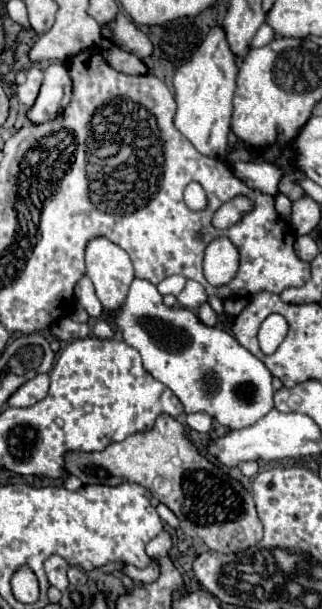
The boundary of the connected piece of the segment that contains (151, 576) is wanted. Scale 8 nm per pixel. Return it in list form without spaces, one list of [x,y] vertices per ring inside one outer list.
[[[152,561],[152,565],[144,567],[144,569],[138,569],[138,567],[132,567],[132,565],[124,565],[124,575],[128,575],[132,581],[140,581],[140,583],[152,583],[158,579],[160,575],[160,567],[156,561]]]

